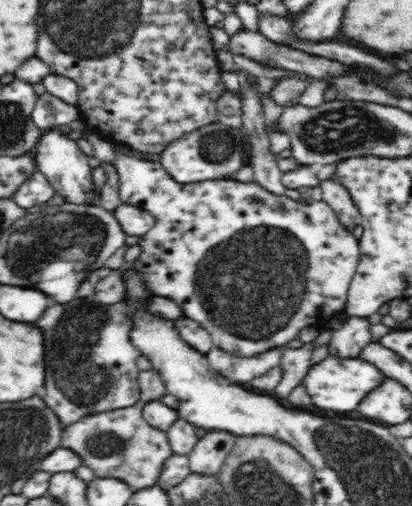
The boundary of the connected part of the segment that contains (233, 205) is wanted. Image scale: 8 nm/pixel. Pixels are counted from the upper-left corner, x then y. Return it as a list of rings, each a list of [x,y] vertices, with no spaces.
[[[88,133],[84,137],[88,140],[88,143],[92,144],[94,157],[97,157],[101,163],[110,163],[116,167],[120,179],[119,196],[121,202],[134,205],[140,209],[146,209],[154,216],[154,227],[148,233],[144,233],[139,237],[137,244],[140,245],[142,252],[131,267],[135,271],[139,271],[145,287],[154,296],[171,299],[180,307],[182,314],[186,318],[198,322],[206,329],[212,336],[215,346],[232,355],[254,357],[254,355],[264,353],[264,351],[274,349],[274,347],[291,346],[291,344],[294,344],[294,339],[298,337],[300,329],[306,329],[306,327],[316,327],[320,331],[328,329],[328,322],[336,315],[344,312],[350,281],[352,281],[352,277],[356,273],[360,259],[359,240],[356,240],[354,235],[338,221],[336,213],[323,199],[320,201],[309,200],[309,204],[306,204],[285,196],[276,196],[257,182],[244,184],[224,178],[200,181],[198,184],[180,184],[168,176],[168,172],[164,170],[159,161],[152,162],[142,158],[126,156],[126,154],[118,154],[118,152],[114,151],[113,143],[100,138],[97,134]]]

